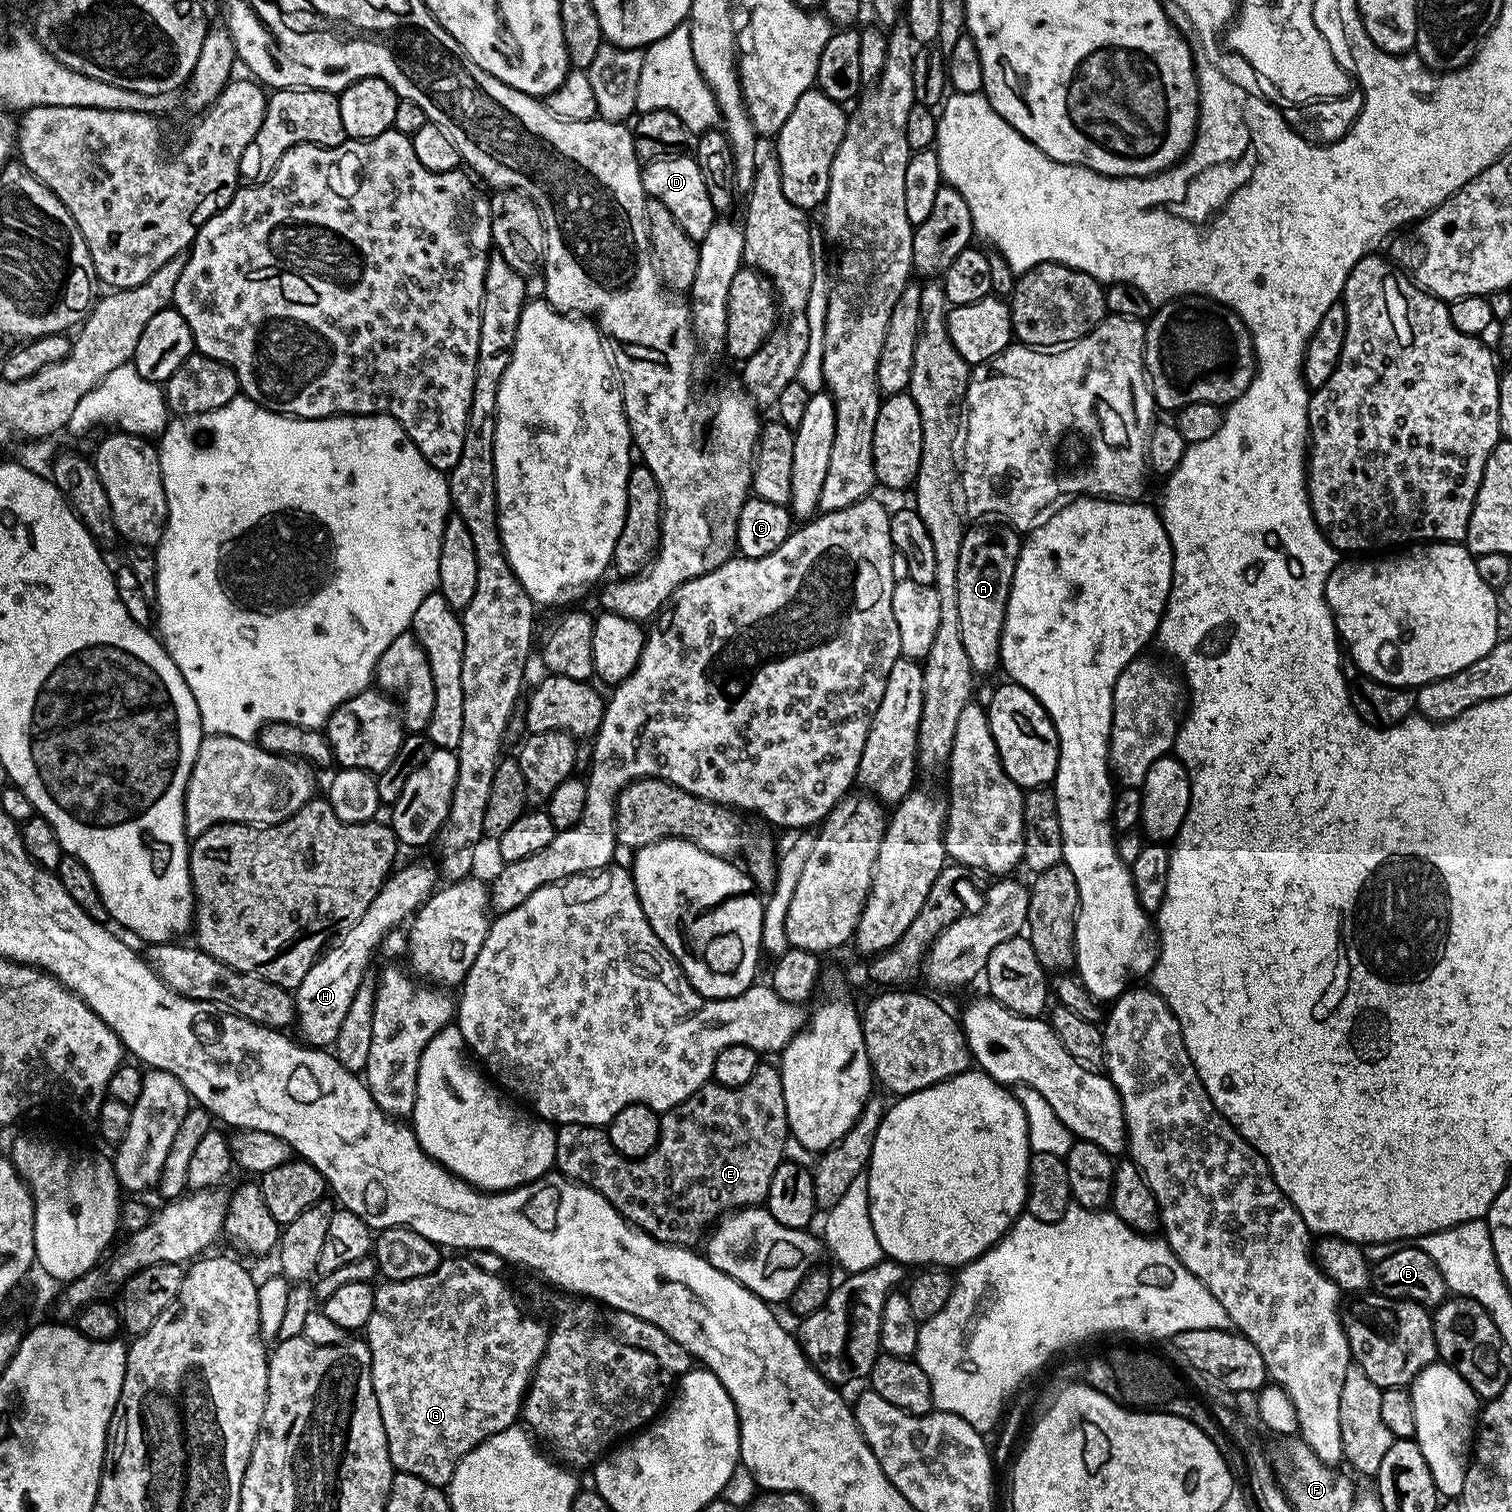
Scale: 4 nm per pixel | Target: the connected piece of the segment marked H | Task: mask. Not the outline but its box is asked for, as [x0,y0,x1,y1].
[294,864,438,1049]

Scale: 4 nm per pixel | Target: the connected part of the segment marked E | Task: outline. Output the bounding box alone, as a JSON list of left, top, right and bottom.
[555,1062,789,1246]

